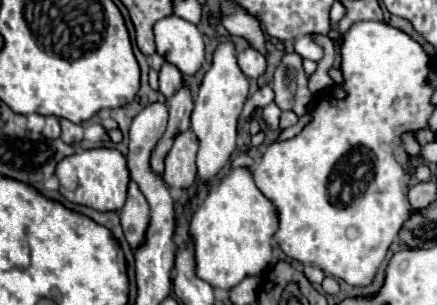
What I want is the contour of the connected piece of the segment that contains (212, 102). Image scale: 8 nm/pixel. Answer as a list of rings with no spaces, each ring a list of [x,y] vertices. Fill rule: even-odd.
[[[231,40],[219,42],[213,54],[213,64],[207,70],[199,94],[195,100],[195,108],[191,114],[191,126],[193,132],[199,138],[199,152],[197,152],[197,168],[199,176],[209,182],[231,158],[235,150],[235,140],[237,140],[237,118],[243,110],[243,104],[249,94],[249,80],[241,72],[237,64],[237,50]]]

